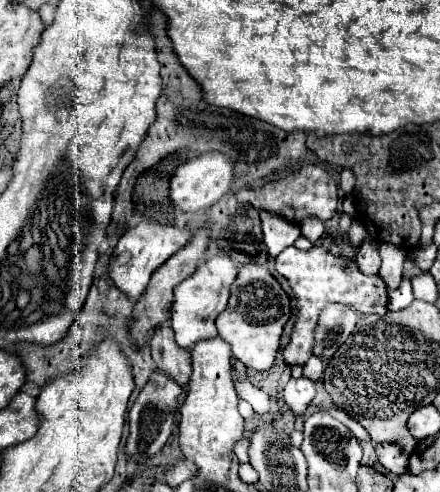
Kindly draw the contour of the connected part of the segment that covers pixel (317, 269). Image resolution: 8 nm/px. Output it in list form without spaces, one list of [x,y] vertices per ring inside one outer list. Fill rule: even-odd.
[[[288,246],[276,256],[276,270],[290,282],[296,294],[298,320],[290,334],[290,344],[284,348],[284,360],[288,364],[304,364],[312,356],[314,346],[314,328],[318,324],[320,312],[330,302],[352,304],[354,310],[362,314],[386,314],[388,312],[388,288],[380,276],[366,276],[358,270],[356,260],[334,256],[322,246],[314,246],[308,252]]]

